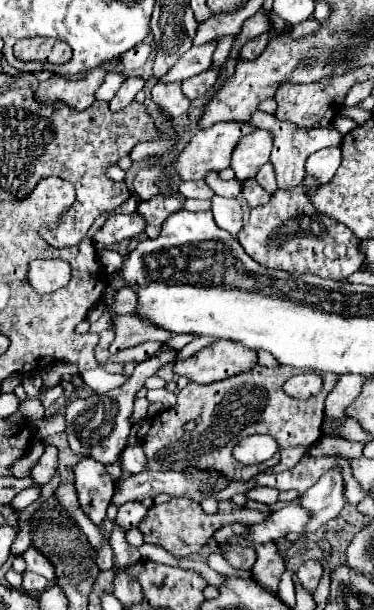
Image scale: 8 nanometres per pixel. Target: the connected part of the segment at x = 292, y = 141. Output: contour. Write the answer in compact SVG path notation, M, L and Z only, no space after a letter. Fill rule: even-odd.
M254 112L252 116L252 124L258 126L258 128L264 128L268 132L272 132L272 138L274 138L274 148L272 148L272 156L270 156L270 162L276 170L276 182L278 182L278 188L282 190L290 190L294 186L300 186L302 180L304 180L304 164L306 164L306 158L320 150L320 148L338 146L342 142L343 136L333 127L320 128L296 128L296 124L286 124L282 120L278 120L276 116L270 116L266 112Z

